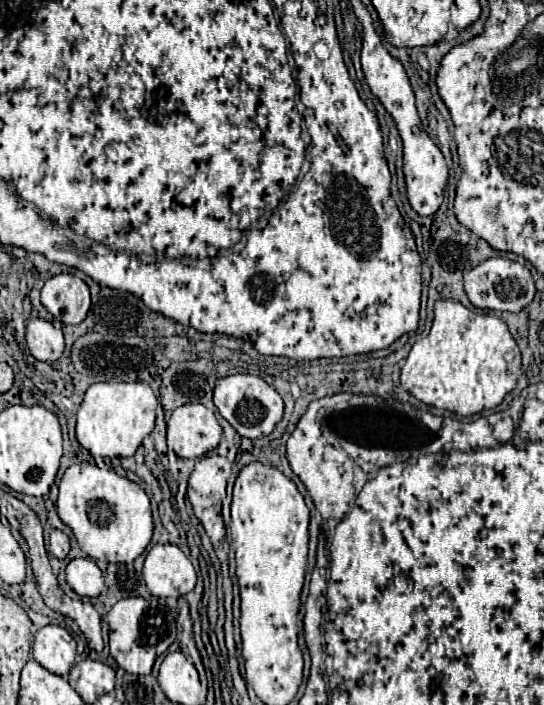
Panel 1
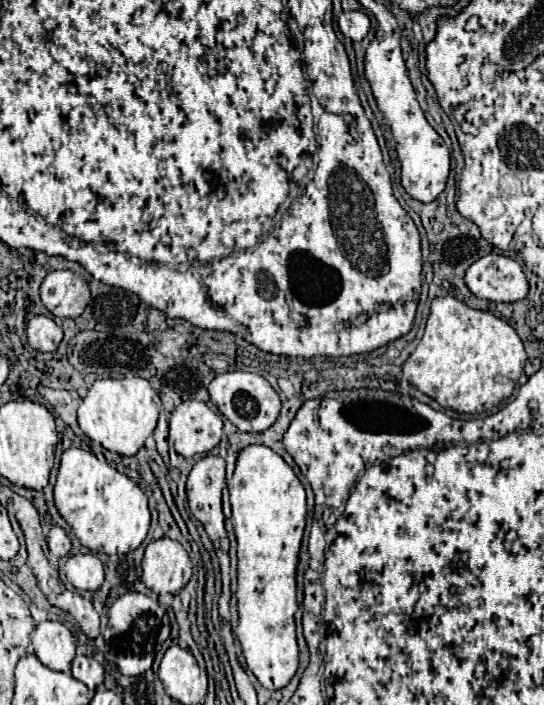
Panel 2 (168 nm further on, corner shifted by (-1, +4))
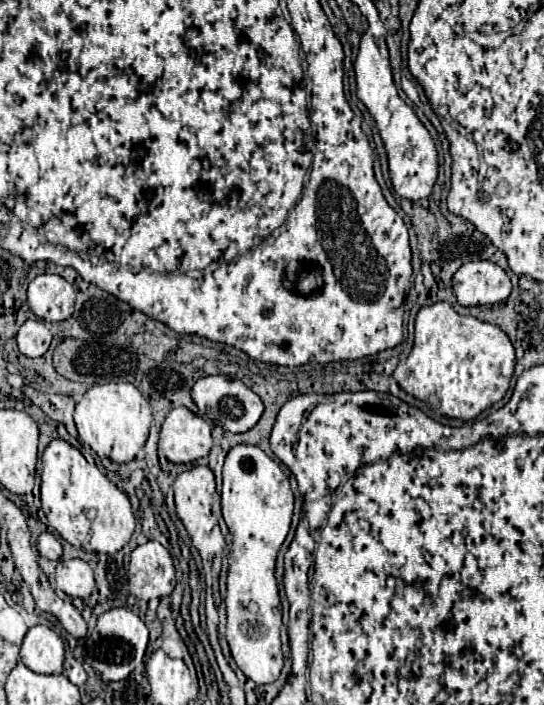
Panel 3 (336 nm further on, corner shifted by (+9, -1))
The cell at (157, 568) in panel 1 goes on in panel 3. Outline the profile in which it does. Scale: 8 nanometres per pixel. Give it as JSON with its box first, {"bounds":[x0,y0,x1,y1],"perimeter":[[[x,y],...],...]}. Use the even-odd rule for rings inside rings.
{"bounds":[128,541,176,601],"perimeter":[[[158,541],[138,545],[130,557],[128,585],[130,593],[142,601],[170,595],[176,587],[176,575],[168,549]]]}

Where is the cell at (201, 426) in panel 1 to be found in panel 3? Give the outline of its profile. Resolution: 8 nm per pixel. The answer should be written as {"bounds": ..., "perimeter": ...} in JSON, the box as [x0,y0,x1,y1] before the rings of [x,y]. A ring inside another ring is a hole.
{"bounds":[160,407,212,463],"perimeter":[[[186,407],[172,409],[160,429],[160,449],[172,463],[192,463],[212,447],[212,427]]]}

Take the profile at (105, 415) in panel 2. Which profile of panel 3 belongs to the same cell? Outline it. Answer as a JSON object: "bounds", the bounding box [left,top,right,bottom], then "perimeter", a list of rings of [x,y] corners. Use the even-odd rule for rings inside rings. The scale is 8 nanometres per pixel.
{"bounds":[74,383,152,463],"perimeter":[[[106,383],[94,385],[84,393],[84,397],[76,403],[74,421],[80,441],[88,443],[100,457],[108,457],[114,463],[128,463],[148,439],[152,409],[132,383]]]}

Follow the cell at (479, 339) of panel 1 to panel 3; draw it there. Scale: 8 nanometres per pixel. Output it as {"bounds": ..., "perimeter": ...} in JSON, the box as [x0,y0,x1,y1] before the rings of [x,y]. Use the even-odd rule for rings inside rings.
{"bounds":[392,301,514,421],"perimeter":[[[438,301],[418,311],[414,347],[406,361],[394,369],[392,377],[406,393],[424,401],[434,413],[468,421],[506,395],[514,365],[514,347],[498,325],[458,315],[450,303]]]}

